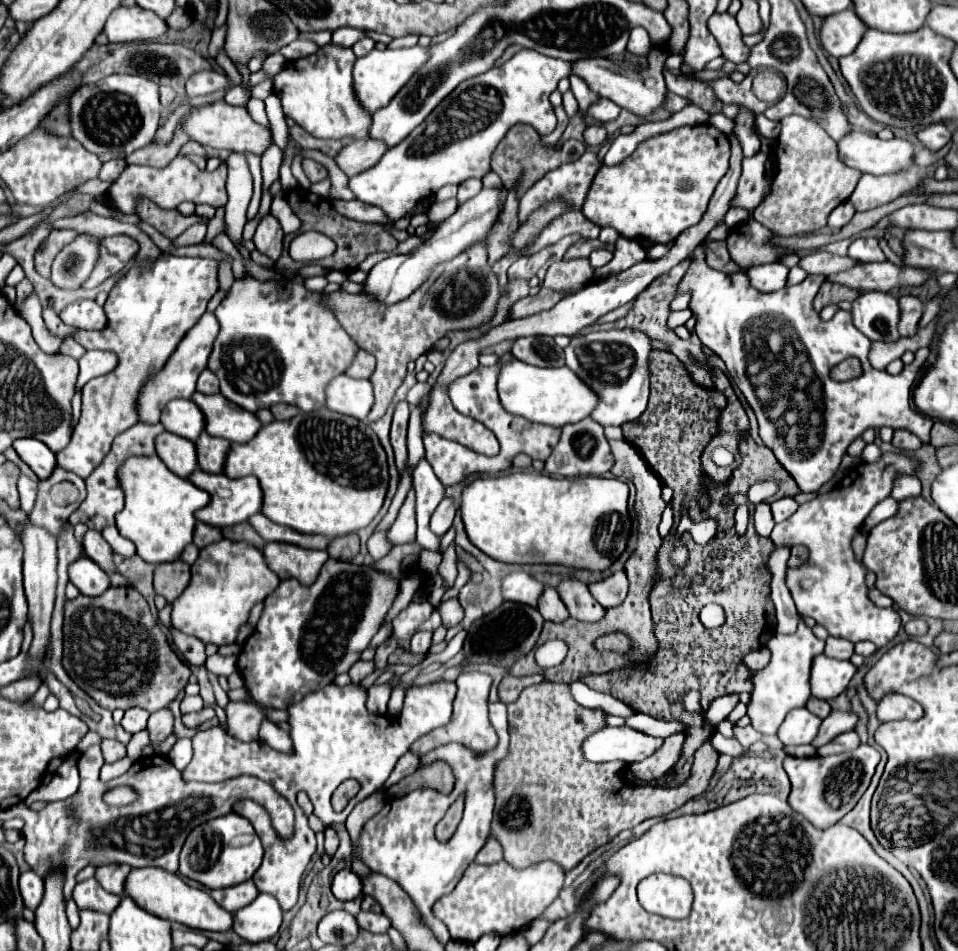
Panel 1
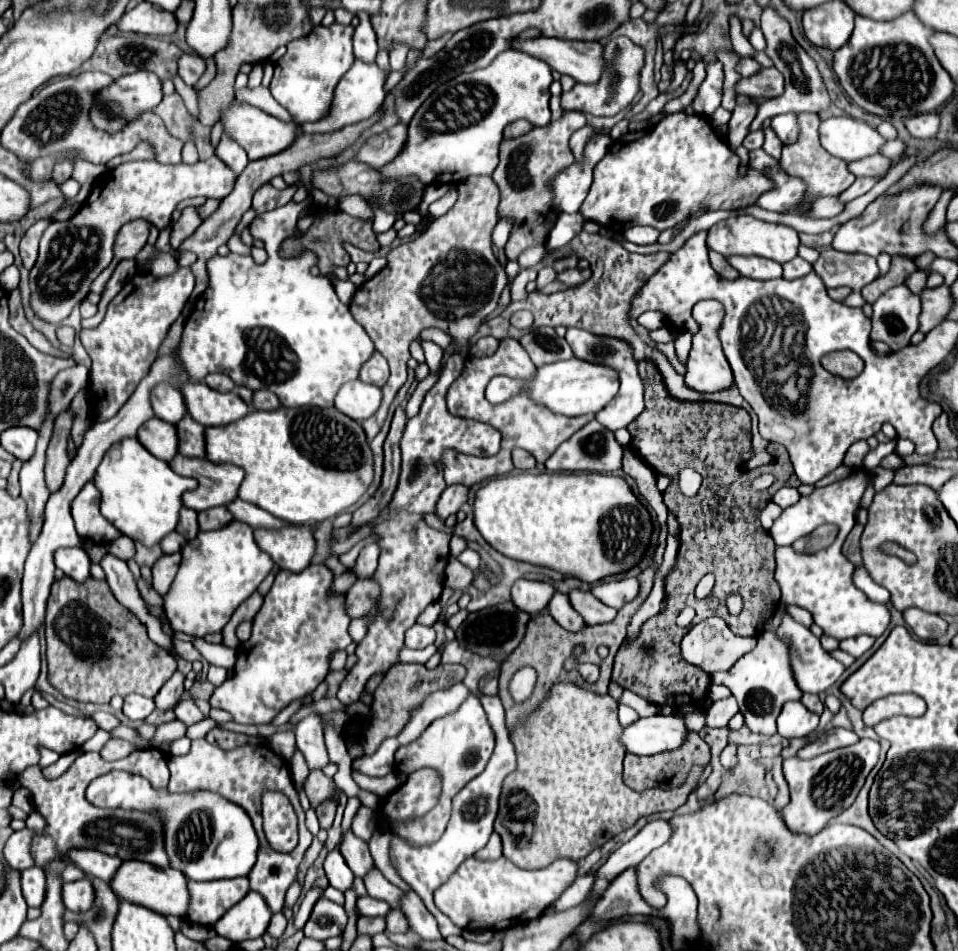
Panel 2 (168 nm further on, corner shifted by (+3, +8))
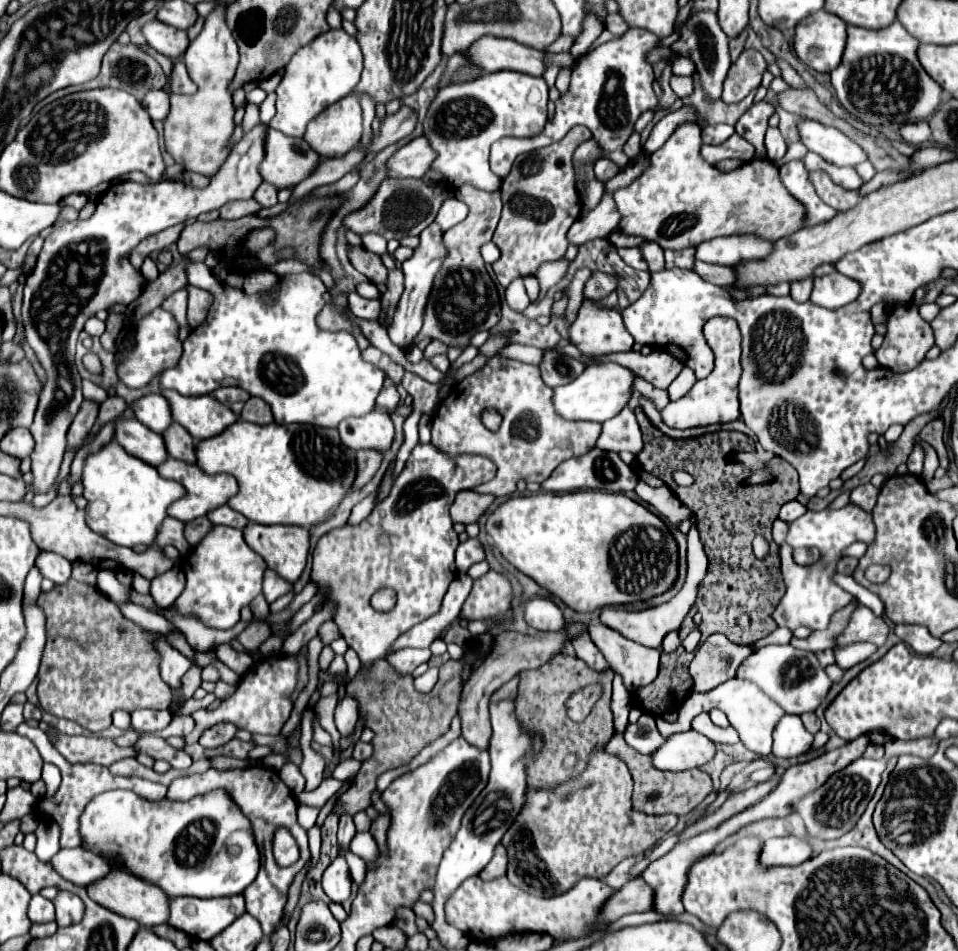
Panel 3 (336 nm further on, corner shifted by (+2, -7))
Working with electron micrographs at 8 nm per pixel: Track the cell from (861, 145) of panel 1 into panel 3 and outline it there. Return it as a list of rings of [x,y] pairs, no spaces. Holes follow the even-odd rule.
[[[812,119],[798,121],[800,141],[822,159],[838,165],[838,167],[854,167],[856,163],[866,161],[866,153],[852,139],[848,139],[842,131],[834,127],[826,127]]]

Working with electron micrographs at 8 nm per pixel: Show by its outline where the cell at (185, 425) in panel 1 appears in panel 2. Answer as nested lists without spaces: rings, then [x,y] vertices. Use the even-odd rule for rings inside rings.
[[[159,384],[159,388],[151,392],[151,404],[155,416],[171,424],[177,424],[187,414],[187,406],[181,396],[181,390],[171,384]]]

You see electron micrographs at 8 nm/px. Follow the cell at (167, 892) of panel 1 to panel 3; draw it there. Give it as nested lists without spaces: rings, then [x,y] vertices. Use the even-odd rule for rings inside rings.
[[[112,869],[112,875],[108,875],[108,879],[100,879],[100,883],[92,883],[92,887],[86,887],[88,897],[96,899],[98,903],[104,903],[104,907],[108,907],[110,911],[116,911],[118,915],[136,919],[140,923],[140,927],[154,927],[154,925],[162,925],[168,921],[168,895],[164,891],[160,891],[158,887],[150,887],[148,883],[144,883],[142,879],[134,877],[132,873],[124,871],[124,869]]]

